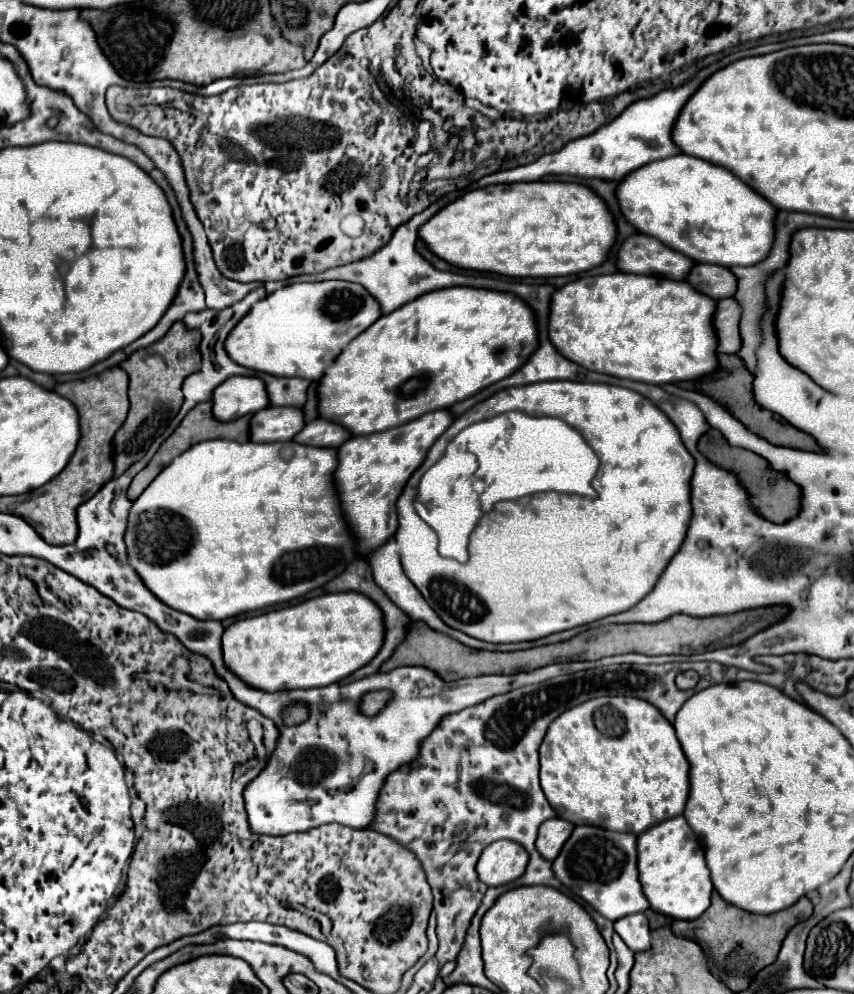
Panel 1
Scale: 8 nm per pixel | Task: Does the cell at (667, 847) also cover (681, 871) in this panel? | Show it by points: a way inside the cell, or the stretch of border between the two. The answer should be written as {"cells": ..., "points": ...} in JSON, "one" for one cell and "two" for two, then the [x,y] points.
{"cells":"one","points":[[675,859]]}

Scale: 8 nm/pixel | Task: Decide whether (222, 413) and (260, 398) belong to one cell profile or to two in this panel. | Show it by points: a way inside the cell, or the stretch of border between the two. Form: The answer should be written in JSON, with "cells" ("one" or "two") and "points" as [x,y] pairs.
{"cells":"one","points":[[234,392],[247,398]]}

